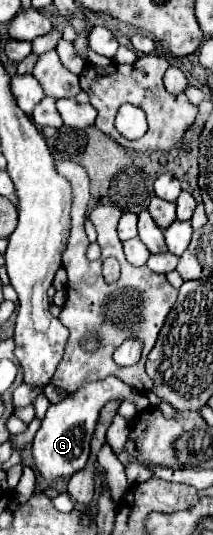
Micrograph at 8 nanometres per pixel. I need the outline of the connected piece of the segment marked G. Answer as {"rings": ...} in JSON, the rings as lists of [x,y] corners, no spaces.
{"rings":[[[111,375],[103,381],[83,385],[77,393],[67,395],[61,403],[51,405],[47,409],[47,415],[43,417],[43,423],[37,431],[37,435],[33,439],[33,447],[31,447],[35,467],[43,479],[53,481],[59,477],[71,477],[75,471],[81,471],[81,467],[85,467],[85,461],[89,459],[89,443],[91,443],[93,431],[97,425],[97,415],[109,399],[131,399],[137,405],[137,409],[149,407],[147,395],[137,393],[133,387],[123,383],[119,377]]]}

